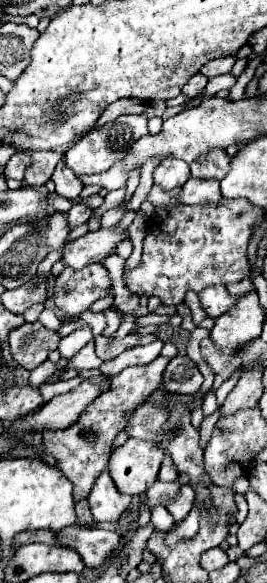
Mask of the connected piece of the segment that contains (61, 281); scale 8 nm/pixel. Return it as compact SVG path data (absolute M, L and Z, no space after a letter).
M101 263L87 265L81 271L65 267L61 275L55 277L53 287L49 289L49 299L65 319L77 321L79 315L93 305L93 301L109 293L109 287L111 279Z

